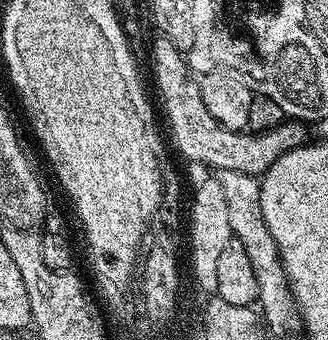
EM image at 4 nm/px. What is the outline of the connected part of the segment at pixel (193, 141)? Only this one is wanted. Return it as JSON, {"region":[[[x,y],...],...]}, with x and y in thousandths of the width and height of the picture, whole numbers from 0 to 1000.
{"region":[[[479,112],[479,126],[463,138],[463,221],[476,229],[476,279],[488,288],[488,315],[500,324],[500,338],[512,347],[512,385],[524,394],[524,421],[576,468],[585,479],[625,479],[622,491],[655,497],[662,506],[710,503],[729,515],[802,518],[808,503],[823,497],[823,485],[835,485],[835,474],[848,474],[848,462],[860,462],[860,450],[893,444],[899,432],[921,432],[945,409],[942,365],[924,356],[869,356],[851,362],[835,379],[802,391],[759,391],[753,382],[704,385],[677,368],[665,368],[665,356],[652,356],[652,344],[640,344],[640,332],[628,321],[628,309],[616,309],[616,274],[610,271],[610,232],[585,224],[585,209],[573,200],[564,153],[546,150],[534,132],[512,115]]]}

